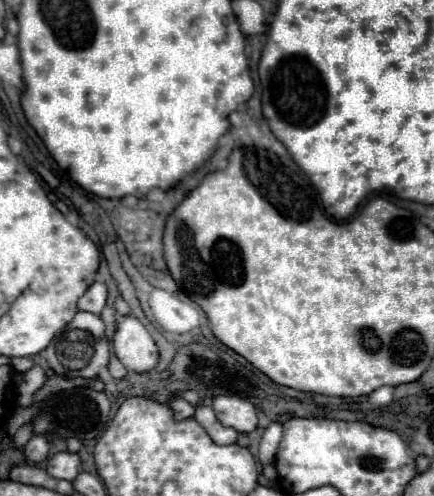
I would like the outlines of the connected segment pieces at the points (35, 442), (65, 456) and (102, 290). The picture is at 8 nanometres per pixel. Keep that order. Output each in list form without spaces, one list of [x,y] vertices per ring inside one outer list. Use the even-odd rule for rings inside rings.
[[[32,436],[28,440],[28,444],[24,446],[26,458],[34,464],[40,464],[48,456],[48,450],[50,450],[50,444],[48,444],[46,436]]]
[[[72,452],[54,454],[46,466],[48,474],[52,474],[54,478],[62,478],[62,480],[74,480],[80,470],[82,470],[82,460],[78,454],[72,454]]]
[[[94,282],[78,300],[78,310],[86,310],[92,314],[100,314],[102,308],[106,306],[106,298],[108,298],[108,290],[106,284],[102,282]]]

